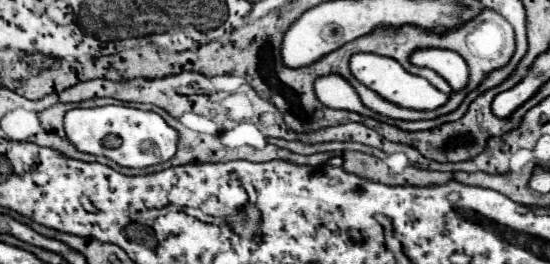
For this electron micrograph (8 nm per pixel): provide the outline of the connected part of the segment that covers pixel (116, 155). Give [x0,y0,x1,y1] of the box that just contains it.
[64,106,178,168]

